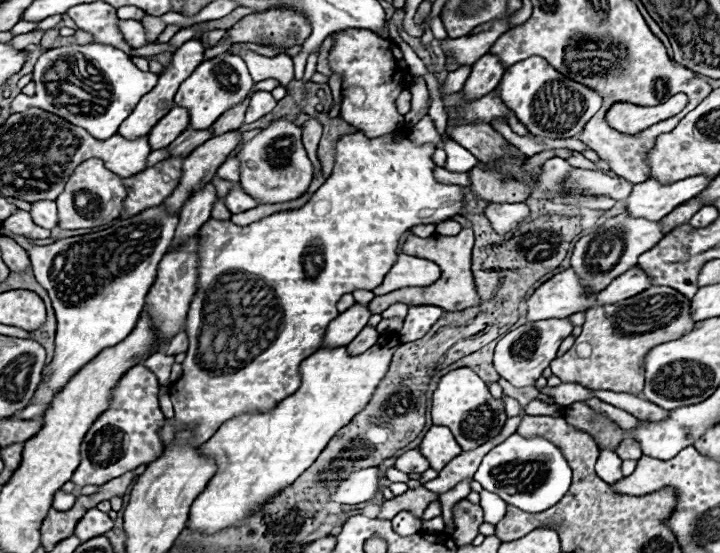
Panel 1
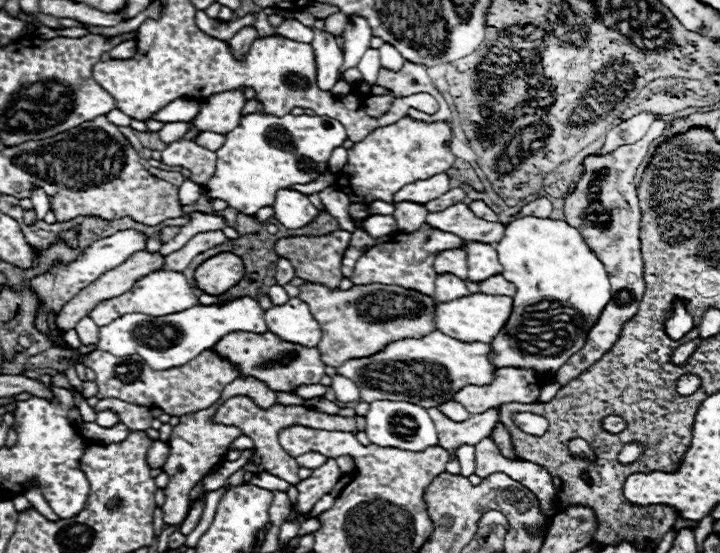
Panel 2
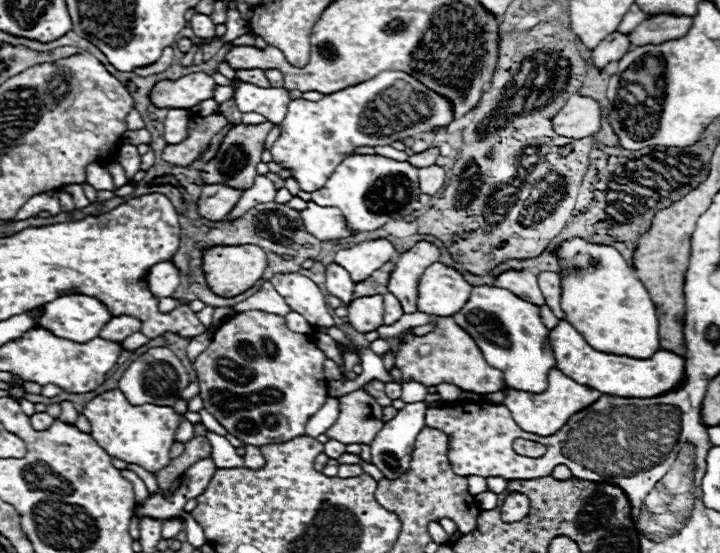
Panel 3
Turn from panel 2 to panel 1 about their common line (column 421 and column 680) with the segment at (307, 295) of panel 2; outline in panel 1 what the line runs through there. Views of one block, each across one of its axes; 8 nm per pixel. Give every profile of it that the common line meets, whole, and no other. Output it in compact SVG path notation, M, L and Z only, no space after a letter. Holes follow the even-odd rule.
M650 286L628 300L590 308L582 334L562 358L552 360L550 368L562 382L576 382L592 390L640 394L644 390L644 356L658 344L686 336L696 324L686 296L680 296L674 288ZM582 346L590 348L588 356L580 356Z

